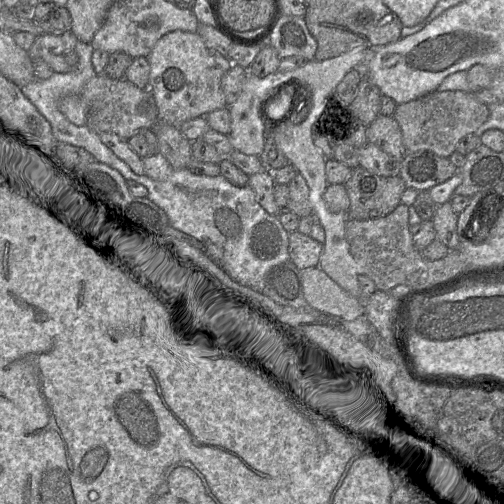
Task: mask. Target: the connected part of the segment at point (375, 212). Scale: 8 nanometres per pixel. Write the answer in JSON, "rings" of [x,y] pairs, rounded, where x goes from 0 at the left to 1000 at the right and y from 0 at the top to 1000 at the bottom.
{"rings":[[[716,331],[698,335],[683,369],[694,397],[690,437],[734,437],[774,425],[806,375],[794,347],[754,349]]]}

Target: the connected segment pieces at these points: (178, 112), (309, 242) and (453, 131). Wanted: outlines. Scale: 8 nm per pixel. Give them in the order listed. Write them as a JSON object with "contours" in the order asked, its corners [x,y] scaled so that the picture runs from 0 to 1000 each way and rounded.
{"contours":[[[[345,60],[323,69],[294,109],[296,179],[313,214],[312,246],[355,252],[361,244],[446,214],[438,155],[460,123],[431,99],[413,93],[391,63]]],[[[591,458],[573,462],[573,514],[593,534],[629,530],[641,484]]],[[[861,181],[808,204],[792,206],[778,230],[794,250],[806,304],[851,300],[891,313],[909,282],[942,260],[968,236],[968,210],[937,183]]]]}

